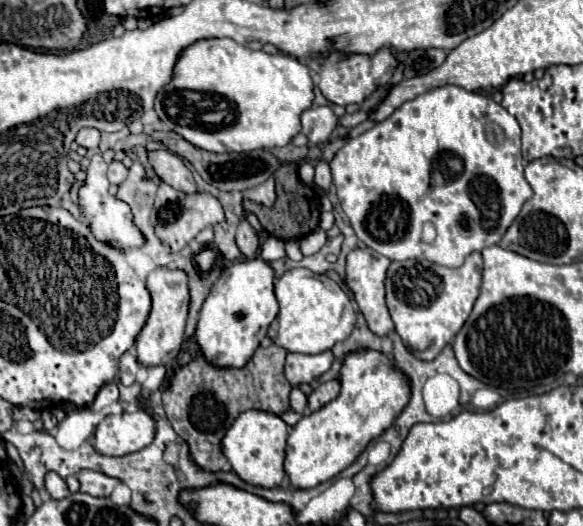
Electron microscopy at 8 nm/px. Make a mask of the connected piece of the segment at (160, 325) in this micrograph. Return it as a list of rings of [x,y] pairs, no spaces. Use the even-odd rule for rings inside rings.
[[[154,269],[146,279],[146,289],[152,297],[152,307],[142,331],[136,337],[136,353],[138,363],[142,367],[156,367],[156,365],[172,365],[182,339],[184,339],[184,325],[188,315],[188,277],[184,271],[168,271],[168,269]]]

